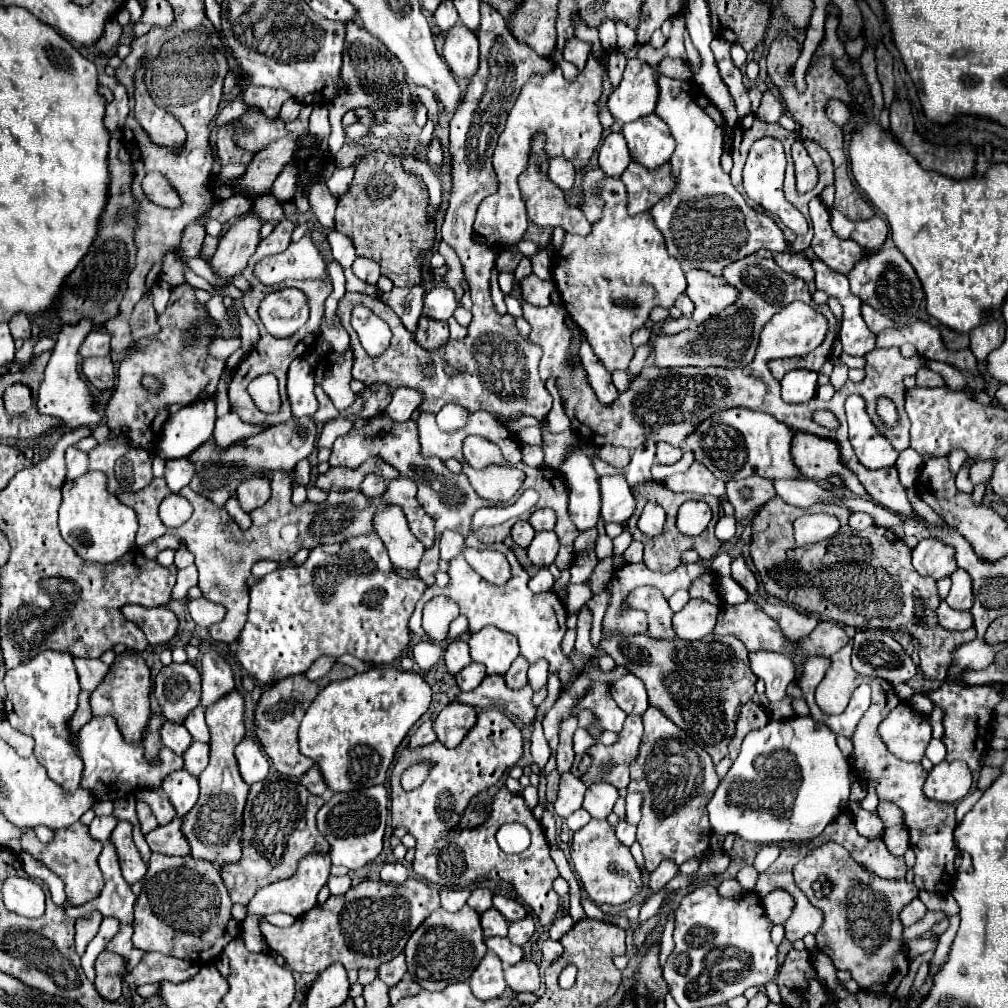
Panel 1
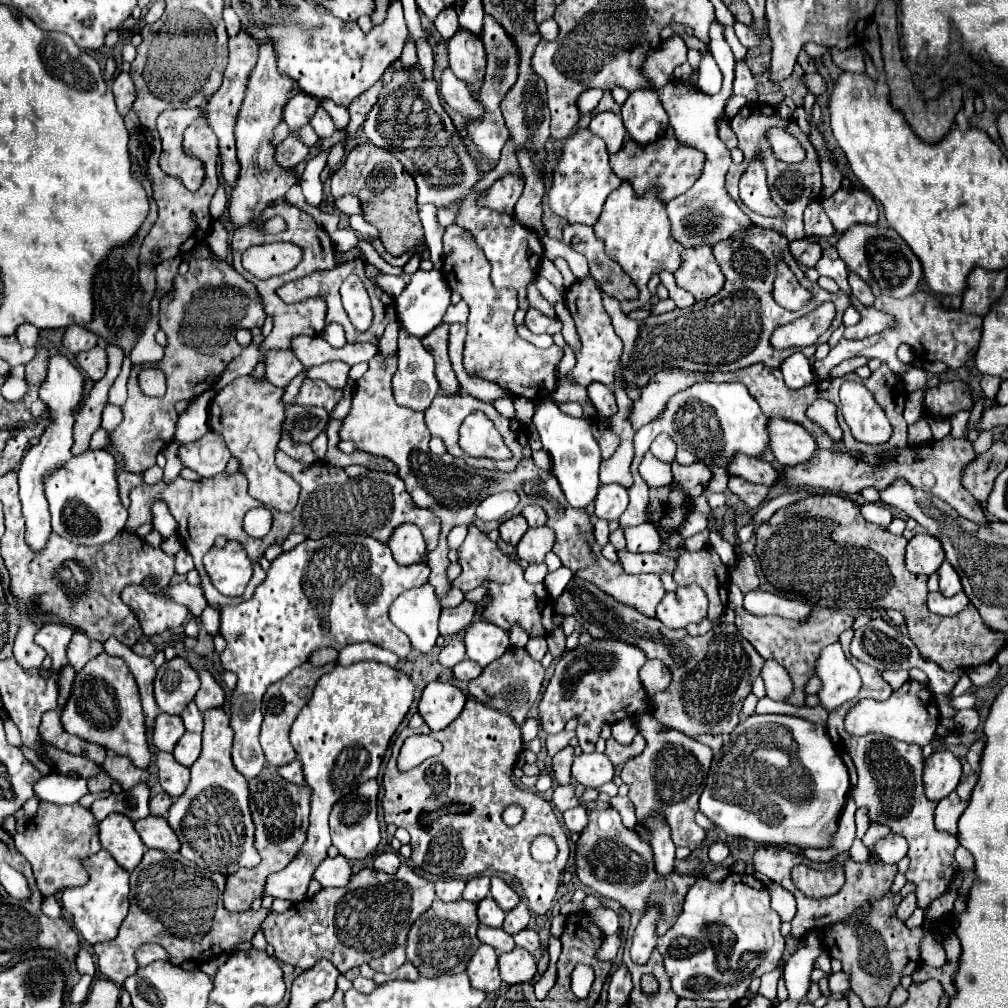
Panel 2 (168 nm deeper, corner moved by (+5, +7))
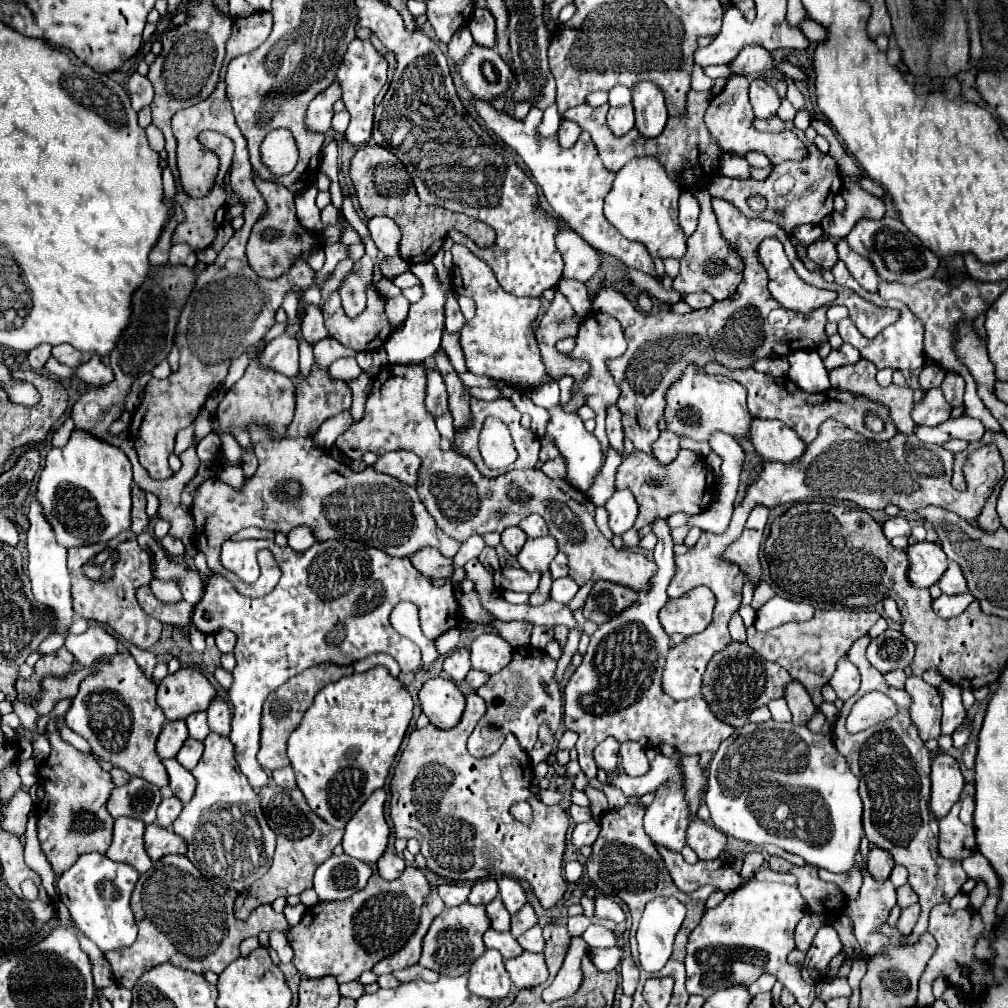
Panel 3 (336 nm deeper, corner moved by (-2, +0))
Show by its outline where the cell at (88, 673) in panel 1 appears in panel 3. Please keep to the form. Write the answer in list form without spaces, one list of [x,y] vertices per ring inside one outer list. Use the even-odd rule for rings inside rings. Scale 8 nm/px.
[[[91,625],[81,635],[67,635],[65,647],[69,653],[73,653],[77,663],[81,663],[83,667],[91,667],[95,659],[103,655],[115,655],[119,645],[117,645],[117,639],[109,635],[103,627]]]

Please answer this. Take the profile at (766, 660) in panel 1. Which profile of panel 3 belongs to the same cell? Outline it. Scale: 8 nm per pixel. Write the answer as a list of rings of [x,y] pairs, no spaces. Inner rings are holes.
[[[797,681],[787,683],[783,699],[787,701],[787,707],[789,707],[791,715],[793,715],[795,725],[805,725],[807,719],[811,719],[811,715],[815,713],[815,705],[813,705],[809,693]]]

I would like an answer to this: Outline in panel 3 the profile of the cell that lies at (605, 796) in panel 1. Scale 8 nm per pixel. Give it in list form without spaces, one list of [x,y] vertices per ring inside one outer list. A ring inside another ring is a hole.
[[[605,739],[603,743],[599,743],[599,747],[595,749],[595,763],[611,777],[619,763],[619,743],[615,739]]]

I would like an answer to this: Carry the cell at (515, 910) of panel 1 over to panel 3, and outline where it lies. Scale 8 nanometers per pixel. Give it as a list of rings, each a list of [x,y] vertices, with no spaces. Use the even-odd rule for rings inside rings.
[[[501,877],[501,879],[497,879],[497,883],[499,883],[499,895],[501,895],[507,911],[511,915],[517,913],[527,903],[527,897],[525,897],[521,885],[511,877]]]

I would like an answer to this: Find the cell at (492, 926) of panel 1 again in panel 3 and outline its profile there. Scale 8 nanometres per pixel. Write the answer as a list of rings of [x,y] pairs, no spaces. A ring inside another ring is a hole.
[[[495,897],[489,905],[487,905],[487,915],[491,919],[491,927],[495,931],[509,931],[509,923],[511,923],[511,915],[509,911],[503,907],[503,901],[499,897]]]

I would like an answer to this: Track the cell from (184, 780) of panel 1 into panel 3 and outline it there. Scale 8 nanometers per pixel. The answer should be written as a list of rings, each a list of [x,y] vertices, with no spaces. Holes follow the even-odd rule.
[[[167,759],[167,761],[163,761],[163,765],[165,765],[165,769],[167,769],[169,787],[171,787],[173,795],[175,795],[179,801],[187,803],[187,801],[193,797],[193,793],[195,793],[195,785],[197,785],[195,777],[193,777],[191,771],[187,771],[177,759]]]

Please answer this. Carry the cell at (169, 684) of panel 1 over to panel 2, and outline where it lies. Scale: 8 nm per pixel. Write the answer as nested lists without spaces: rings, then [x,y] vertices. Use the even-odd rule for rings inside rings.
[[[172,658],[158,668],[154,680],[154,698],[160,712],[180,714],[196,696],[200,678],[184,658]]]

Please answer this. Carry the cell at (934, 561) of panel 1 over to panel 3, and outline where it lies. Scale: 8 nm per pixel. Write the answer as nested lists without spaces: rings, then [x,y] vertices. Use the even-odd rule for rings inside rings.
[[[921,541],[915,545],[909,545],[909,581],[915,587],[929,589],[933,583],[941,579],[941,575],[949,567],[949,559],[939,543]]]

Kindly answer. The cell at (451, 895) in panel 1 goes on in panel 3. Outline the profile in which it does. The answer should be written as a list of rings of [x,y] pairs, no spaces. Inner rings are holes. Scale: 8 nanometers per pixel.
[[[443,883],[437,887],[437,893],[447,907],[457,907],[465,903],[469,891],[471,891],[471,883]]]

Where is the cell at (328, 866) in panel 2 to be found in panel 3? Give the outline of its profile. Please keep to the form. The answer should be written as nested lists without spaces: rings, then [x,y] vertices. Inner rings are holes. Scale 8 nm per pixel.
[[[333,855],[315,871],[313,889],[321,901],[347,899],[367,885],[371,873],[371,867],[359,859],[351,859],[349,855]]]

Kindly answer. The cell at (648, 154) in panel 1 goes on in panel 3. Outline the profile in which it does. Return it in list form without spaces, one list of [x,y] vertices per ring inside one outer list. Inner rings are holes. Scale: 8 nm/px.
[[[639,83],[633,91],[635,107],[635,129],[645,137],[653,139],[661,135],[667,123],[667,109],[663,103],[663,93],[653,83]]]

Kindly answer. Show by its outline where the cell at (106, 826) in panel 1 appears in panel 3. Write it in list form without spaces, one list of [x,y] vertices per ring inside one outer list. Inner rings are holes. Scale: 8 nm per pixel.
[[[133,777],[127,785],[113,789],[107,811],[113,819],[125,815],[133,819],[141,819],[143,823],[155,823],[155,811],[161,803],[159,787],[153,783],[147,783],[145,779]]]

